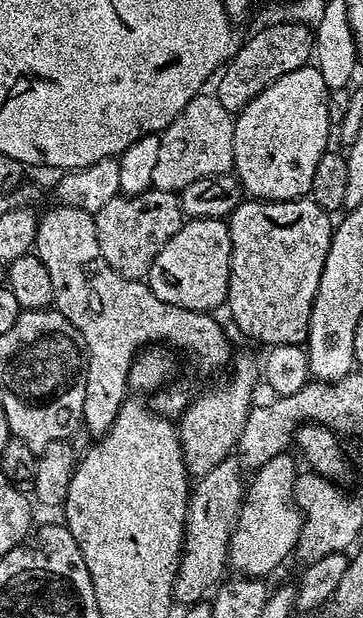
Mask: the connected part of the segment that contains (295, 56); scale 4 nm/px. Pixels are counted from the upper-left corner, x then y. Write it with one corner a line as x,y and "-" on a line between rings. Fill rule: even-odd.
293,22
270,24
255,36
237,45
236,51
217,77
216,95
220,106
231,114
237,114
256,98
271,82
297,68
307,67
314,55
314,34
307,25

